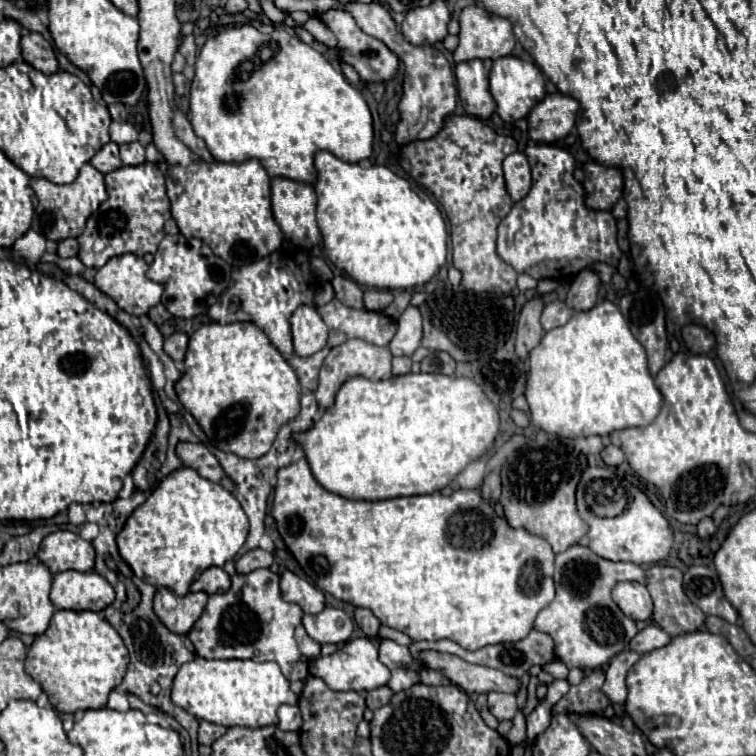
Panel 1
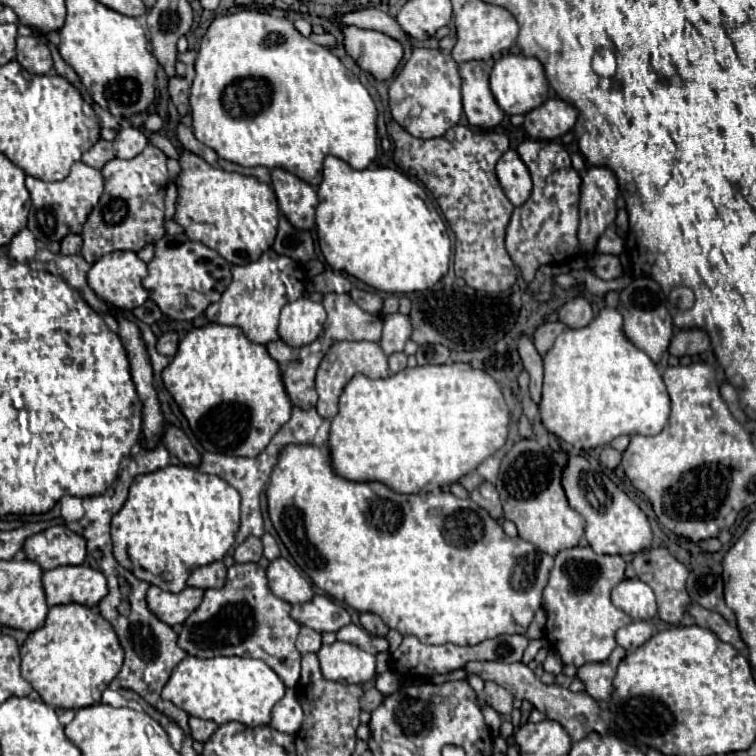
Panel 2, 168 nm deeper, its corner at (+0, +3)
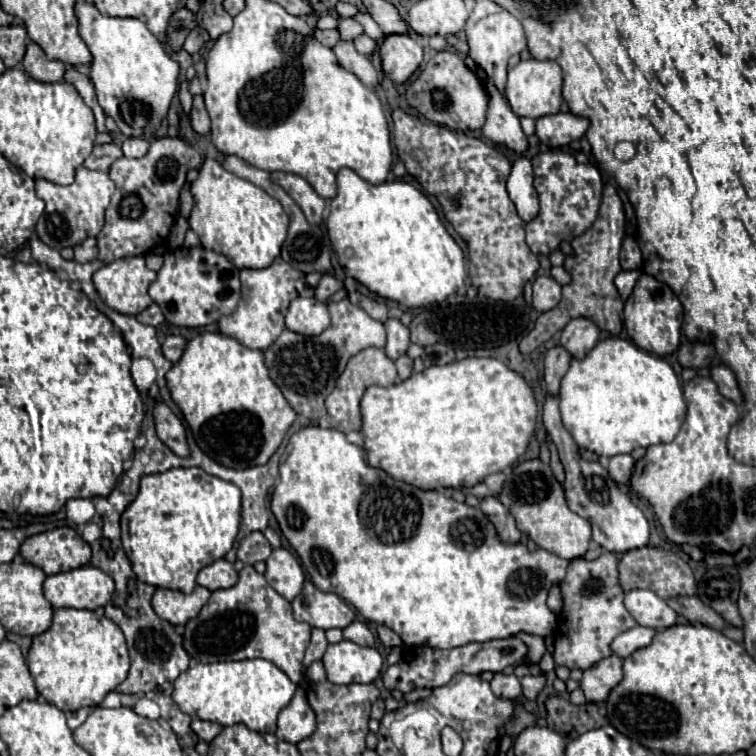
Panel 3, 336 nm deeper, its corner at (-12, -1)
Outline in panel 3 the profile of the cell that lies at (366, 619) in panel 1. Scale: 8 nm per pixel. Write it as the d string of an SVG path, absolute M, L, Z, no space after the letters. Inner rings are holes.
M378 625L378 637L380 637L380 641L386 645L386 647L396 647L396 645L402 645L402 639L390 629L390 627L386 627L386 625Z

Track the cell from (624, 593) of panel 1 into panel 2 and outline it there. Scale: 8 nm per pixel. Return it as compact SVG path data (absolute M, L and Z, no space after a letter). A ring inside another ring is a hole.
M624 579L612 589L612 603L632 619L652 621L658 615L654 591L640 579Z

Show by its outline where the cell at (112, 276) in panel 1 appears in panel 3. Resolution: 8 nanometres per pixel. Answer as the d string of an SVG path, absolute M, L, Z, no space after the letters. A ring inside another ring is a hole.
M124 257L120 261L112 261L108 265L104 265L102 269L98 269L94 273L94 285L96 285L96 291L98 295L102 297L102 301L118 311L118 313L124 313L124 315L138 315L142 313L144 309L148 309L154 301L148 297L148 285L156 279L156 273L150 271L144 263L144 257Z

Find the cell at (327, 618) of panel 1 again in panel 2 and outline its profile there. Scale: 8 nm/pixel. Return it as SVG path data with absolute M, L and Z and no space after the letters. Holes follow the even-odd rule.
M314 595L310 601L300 603L300 605L292 605L290 617L300 623L306 625L318 633L324 631L338 631L344 625L350 623L350 615L348 611L334 603L330 597L326 595Z

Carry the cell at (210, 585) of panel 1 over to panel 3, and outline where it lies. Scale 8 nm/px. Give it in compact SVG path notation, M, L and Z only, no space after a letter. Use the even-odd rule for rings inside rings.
M218 559L212 565L204 567L198 573L196 583L206 587L208 591L216 591L216 589L228 589L238 581L238 573L234 569L232 563L228 563L226 559Z

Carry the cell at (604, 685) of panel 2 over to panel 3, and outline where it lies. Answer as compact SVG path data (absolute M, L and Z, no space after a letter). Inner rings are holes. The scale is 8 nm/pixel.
M610 655L604 661L592 665L584 671L580 687L588 701L600 703L608 699L608 693L622 681L622 657Z

